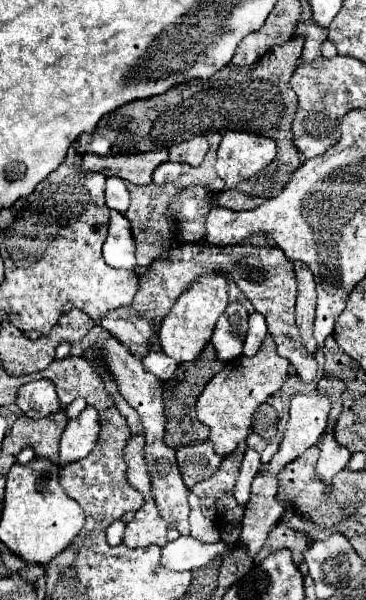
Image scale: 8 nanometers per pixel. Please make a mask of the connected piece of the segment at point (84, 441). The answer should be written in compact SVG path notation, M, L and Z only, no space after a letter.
M87 406L77 418L71 418L59 444L59 466L67 466L85 458L99 440L99 416L97 410Z

